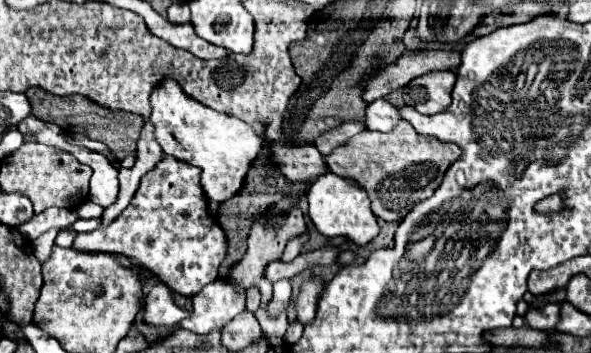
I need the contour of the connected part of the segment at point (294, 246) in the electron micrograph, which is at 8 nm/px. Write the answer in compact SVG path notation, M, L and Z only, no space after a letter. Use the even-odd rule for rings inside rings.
M304 231L302 235L298 235L296 239L290 239L288 243L286 243L286 249L284 249L284 255L282 255L282 261L292 261L294 257L298 257L298 253L300 253L300 249L308 243L308 239L310 239L310 235L308 235L308 231Z

